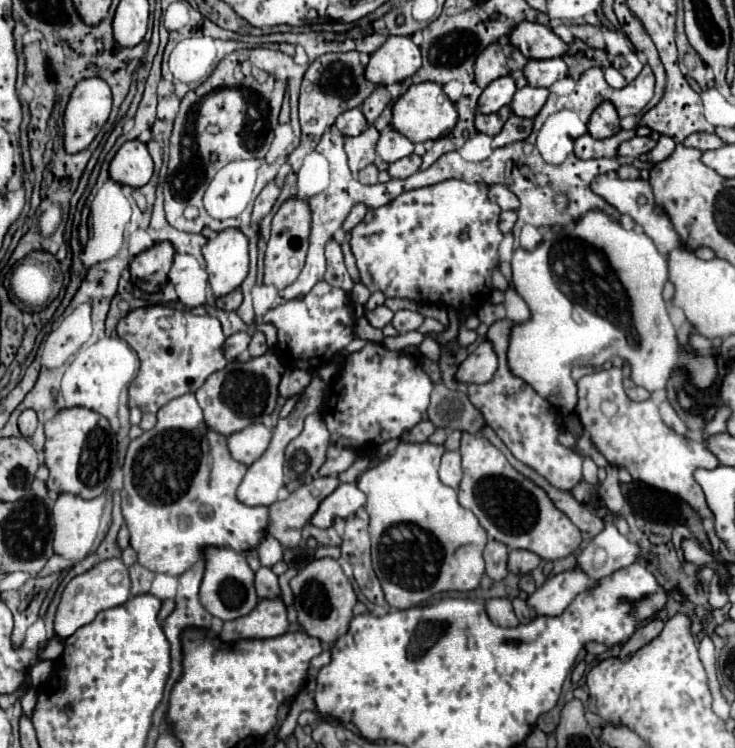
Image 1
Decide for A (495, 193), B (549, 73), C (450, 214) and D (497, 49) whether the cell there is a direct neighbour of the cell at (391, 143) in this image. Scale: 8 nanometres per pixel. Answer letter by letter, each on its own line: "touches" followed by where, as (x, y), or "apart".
A: apart
B: apart
C: apart
D: apart

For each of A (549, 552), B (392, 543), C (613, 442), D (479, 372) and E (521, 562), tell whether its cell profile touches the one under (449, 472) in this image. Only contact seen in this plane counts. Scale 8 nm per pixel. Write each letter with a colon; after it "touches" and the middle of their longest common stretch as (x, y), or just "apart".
A: touches (461, 466)
B: touches (442, 481)
C: apart
D: apart
E: apart

